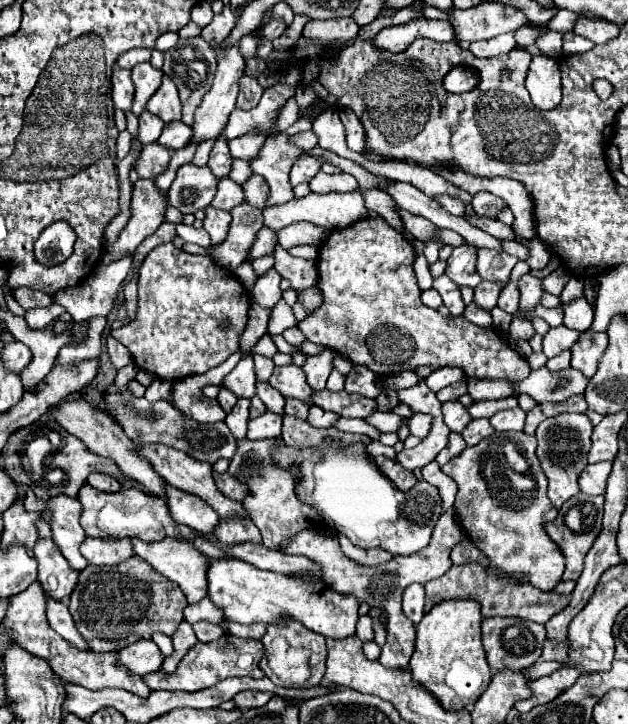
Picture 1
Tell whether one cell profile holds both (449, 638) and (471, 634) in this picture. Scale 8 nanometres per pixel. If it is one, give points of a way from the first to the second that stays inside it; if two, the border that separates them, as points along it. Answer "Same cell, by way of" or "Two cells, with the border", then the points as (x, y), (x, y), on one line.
Same cell, by way of (460, 633)

